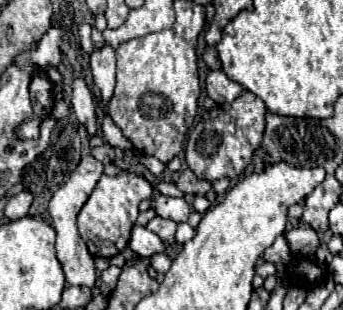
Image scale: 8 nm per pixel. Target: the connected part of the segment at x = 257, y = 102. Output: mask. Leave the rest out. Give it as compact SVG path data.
M245 91L233 103L215 105L213 109L205 111L203 119L193 127L193 131L189 131L189 139L185 147L185 161L189 169L199 179L205 179L209 183L215 183L217 179L223 177L235 181L245 171L255 149L261 143L265 113L267 113L265 103L249 91Z

